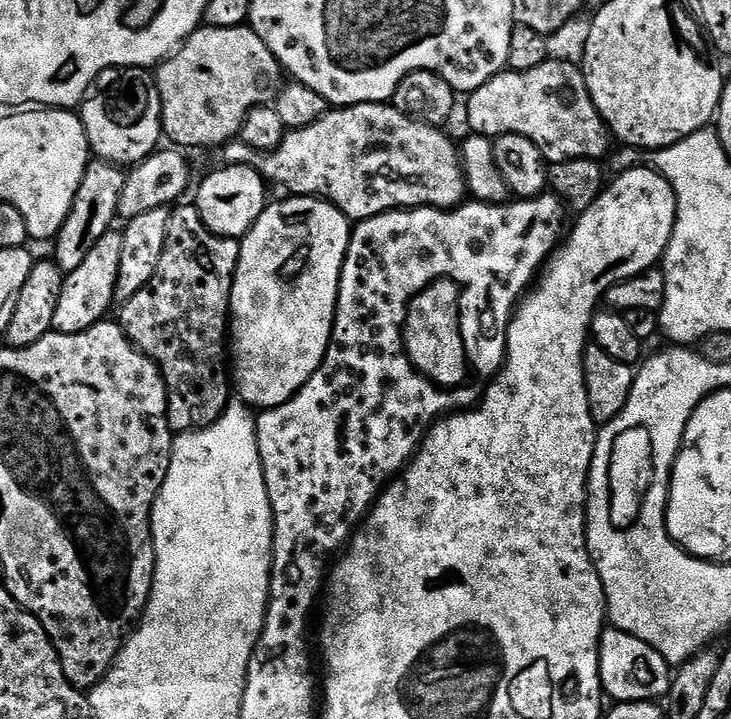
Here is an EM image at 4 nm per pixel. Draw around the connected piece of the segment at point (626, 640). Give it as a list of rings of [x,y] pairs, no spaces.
[[[617,628],[605,629],[600,639],[600,681],[609,699],[619,703],[663,699],[668,693],[671,677],[671,665],[648,643]]]

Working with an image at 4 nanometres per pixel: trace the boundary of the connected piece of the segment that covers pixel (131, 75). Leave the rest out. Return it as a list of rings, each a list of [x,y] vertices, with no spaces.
[[[129,68],[124,76],[109,92],[101,96],[92,94],[79,105],[78,115],[84,123],[88,147],[93,157],[108,160],[112,164],[121,166],[135,166],[141,164],[147,156],[161,147],[160,140],[164,136],[164,111],[162,110],[162,98],[158,94],[156,77],[151,71],[143,68]]]

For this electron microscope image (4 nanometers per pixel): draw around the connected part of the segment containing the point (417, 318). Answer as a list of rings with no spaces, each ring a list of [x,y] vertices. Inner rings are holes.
[[[436,280],[426,291],[412,300],[408,308],[408,322],[404,329],[404,346],[408,350],[408,357],[416,371],[421,372],[427,380],[440,385],[445,390],[456,390],[468,376],[468,364],[464,359],[470,356],[466,347],[466,332],[460,319],[460,285],[453,280]]]

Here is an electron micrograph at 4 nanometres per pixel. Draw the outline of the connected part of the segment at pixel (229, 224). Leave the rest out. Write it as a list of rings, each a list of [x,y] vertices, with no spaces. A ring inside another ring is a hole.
[[[249,165],[220,166],[217,172],[210,173],[201,182],[200,189],[198,184],[194,207],[200,211],[202,222],[206,222],[206,226],[215,236],[243,238],[270,203],[267,187],[269,188],[269,185],[264,177]]]

